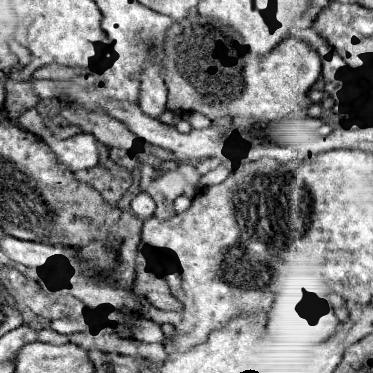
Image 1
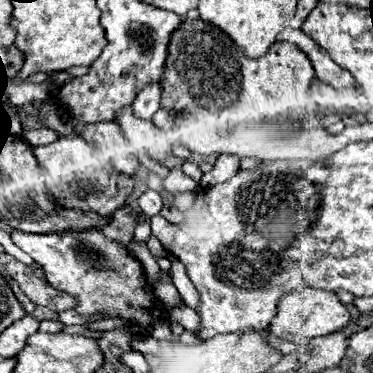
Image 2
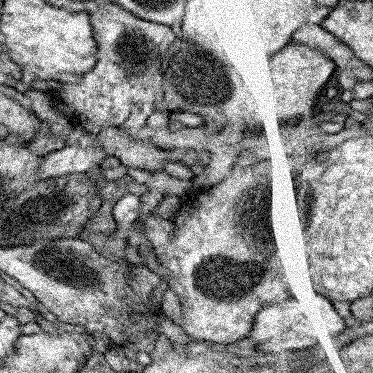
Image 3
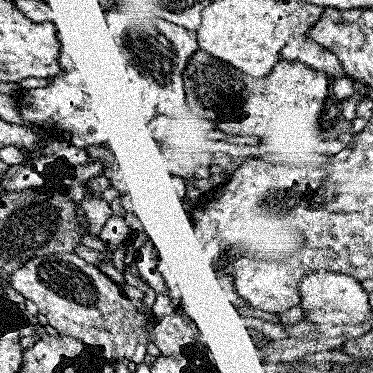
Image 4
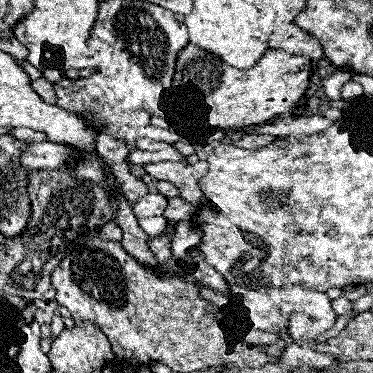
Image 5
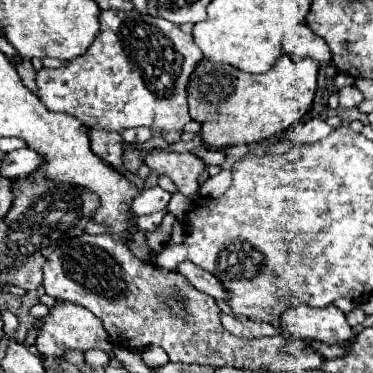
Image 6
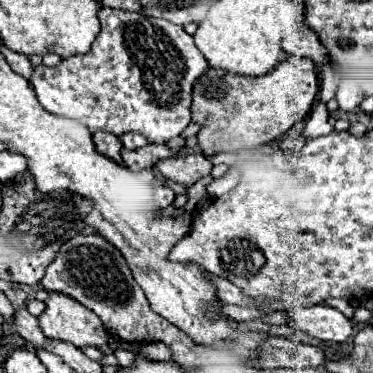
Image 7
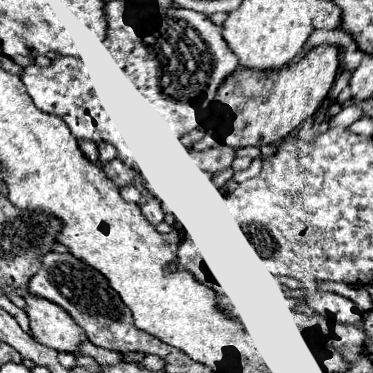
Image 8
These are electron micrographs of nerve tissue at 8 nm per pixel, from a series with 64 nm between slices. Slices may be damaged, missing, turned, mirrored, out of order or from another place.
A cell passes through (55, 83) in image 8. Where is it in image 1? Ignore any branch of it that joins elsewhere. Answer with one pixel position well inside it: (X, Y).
(134, 28)

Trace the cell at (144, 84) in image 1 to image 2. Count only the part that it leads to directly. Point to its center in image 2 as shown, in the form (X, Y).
(147, 101)

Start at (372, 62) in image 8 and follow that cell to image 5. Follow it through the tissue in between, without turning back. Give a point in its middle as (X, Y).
(354, 90)

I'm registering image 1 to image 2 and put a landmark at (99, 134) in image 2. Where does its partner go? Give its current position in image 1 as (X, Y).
(110, 132)

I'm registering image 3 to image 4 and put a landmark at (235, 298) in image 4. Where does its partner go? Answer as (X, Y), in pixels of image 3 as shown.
(190, 327)

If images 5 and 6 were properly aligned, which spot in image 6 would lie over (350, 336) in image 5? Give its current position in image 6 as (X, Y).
(363, 352)

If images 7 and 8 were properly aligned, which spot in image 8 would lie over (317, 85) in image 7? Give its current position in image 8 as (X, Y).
(337, 70)

